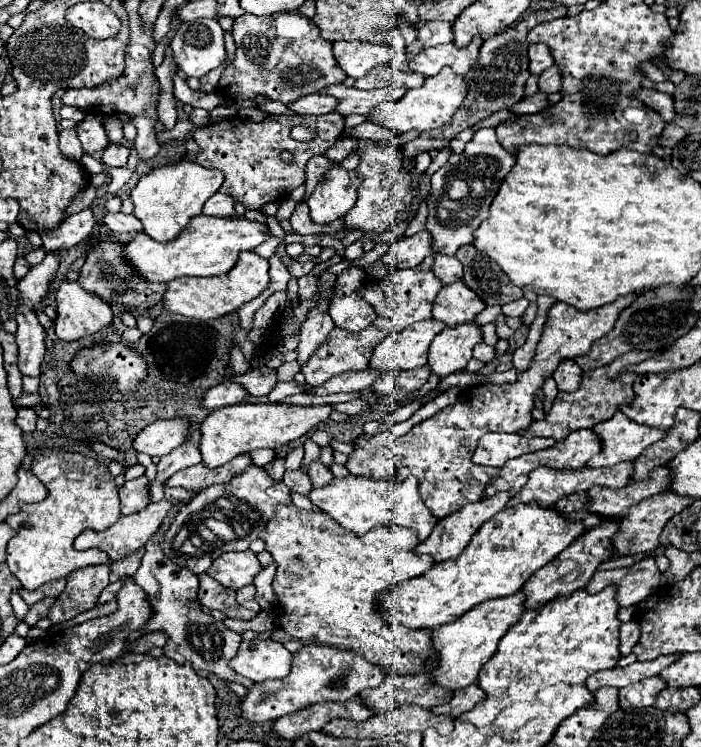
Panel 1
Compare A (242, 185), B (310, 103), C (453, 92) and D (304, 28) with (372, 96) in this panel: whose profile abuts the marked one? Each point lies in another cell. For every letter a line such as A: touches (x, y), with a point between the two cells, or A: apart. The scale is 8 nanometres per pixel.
A: touches (340, 114)
B: touches (333, 98)
C: touches (386, 102)
D: touches (330, 85)

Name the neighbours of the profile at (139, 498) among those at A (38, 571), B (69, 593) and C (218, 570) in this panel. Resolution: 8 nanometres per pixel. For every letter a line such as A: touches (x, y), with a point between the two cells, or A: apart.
A: touches (120, 501)
B: apart
C: apart

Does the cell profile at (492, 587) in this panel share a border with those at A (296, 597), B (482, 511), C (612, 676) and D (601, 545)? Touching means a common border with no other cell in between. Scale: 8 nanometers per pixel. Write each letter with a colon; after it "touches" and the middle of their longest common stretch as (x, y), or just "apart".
A: touches (388, 590)
B: touches (471, 538)
C: apart
D: touches (551, 560)

